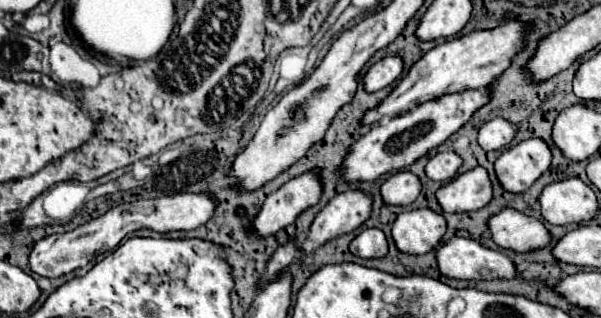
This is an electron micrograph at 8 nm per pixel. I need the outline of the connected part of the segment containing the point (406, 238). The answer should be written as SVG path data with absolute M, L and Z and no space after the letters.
M430 207L404 211L398 215L392 227L392 237L402 253L422 255L432 251L446 233L444 215Z

